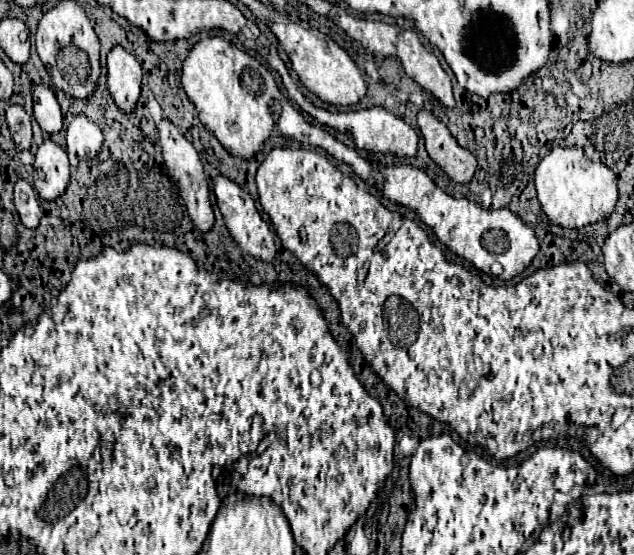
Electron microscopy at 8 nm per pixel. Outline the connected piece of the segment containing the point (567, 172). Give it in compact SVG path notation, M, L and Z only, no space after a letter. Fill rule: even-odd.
M554 147L550 153L546 153L536 167L534 183L542 211L548 215L550 223L562 227L580 229L596 223L610 215L618 201L614 171L588 159L580 147Z

